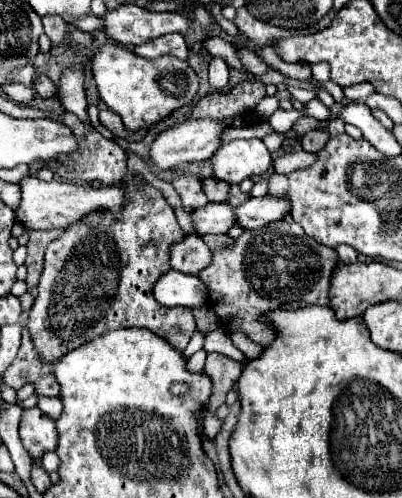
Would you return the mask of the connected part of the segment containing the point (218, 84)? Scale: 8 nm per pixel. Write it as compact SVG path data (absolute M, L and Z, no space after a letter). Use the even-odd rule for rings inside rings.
M213 58L209 63L209 84L213 88L225 88L229 81L229 67L223 58Z

